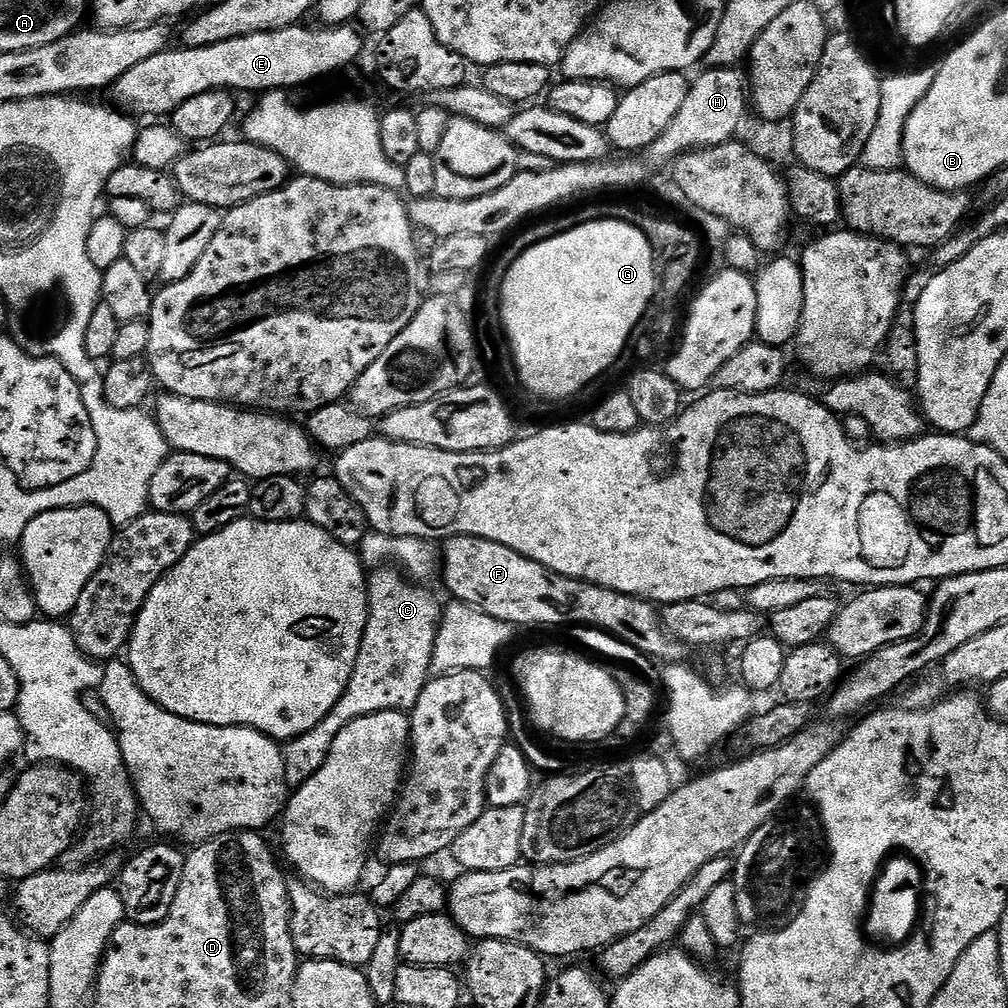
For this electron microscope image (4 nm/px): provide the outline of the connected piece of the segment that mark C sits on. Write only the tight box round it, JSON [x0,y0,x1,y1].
[283,566,442,789]

